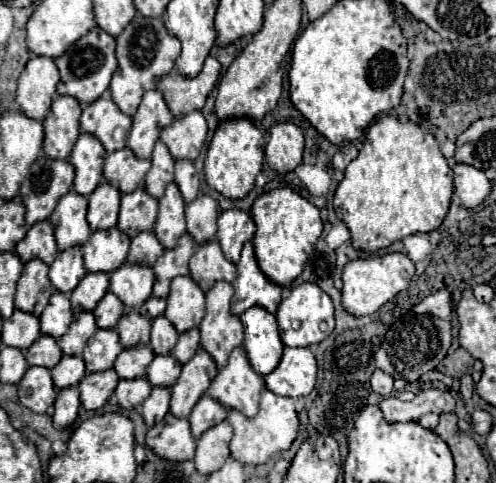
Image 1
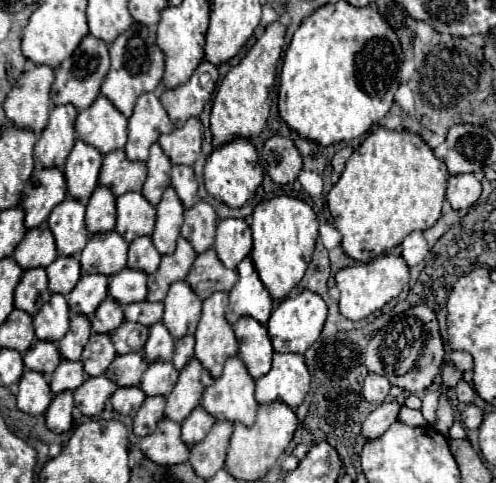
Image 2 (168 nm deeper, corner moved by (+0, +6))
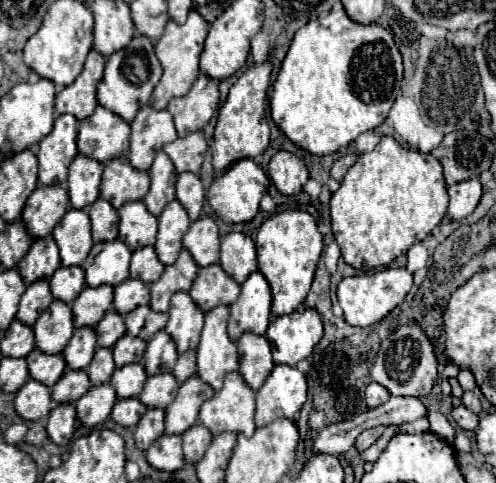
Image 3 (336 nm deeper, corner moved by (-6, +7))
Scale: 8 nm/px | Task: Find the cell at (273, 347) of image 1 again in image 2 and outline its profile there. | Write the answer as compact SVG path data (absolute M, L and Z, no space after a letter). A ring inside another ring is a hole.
M240 318L234 324L236 340L240 344L238 358L244 362L252 378L264 376L272 366L272 344L266 328L254 318Z

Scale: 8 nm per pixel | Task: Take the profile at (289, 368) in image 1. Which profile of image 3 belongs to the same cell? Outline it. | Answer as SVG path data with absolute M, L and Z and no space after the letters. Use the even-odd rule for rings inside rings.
M278 363L256 393L256 425L268 425L276 417L296 419L308 397L308 381L292 365Z

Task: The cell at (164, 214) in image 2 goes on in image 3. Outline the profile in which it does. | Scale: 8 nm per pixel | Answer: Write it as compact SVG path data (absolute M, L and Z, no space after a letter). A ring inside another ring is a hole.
M176 199L170 201L158 215L158 237L154 249L164 265L172 265L172 261L176 261L188 225L190 225L188 211Z

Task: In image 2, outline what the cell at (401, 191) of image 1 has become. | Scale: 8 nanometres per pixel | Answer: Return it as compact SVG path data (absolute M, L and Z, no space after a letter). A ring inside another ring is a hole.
M378 128L376 132L372 132L350 156L340 180L328 192L328 210L332 214L336 230L342 234L340 246L344 248L346 256L358 262L370 262L376 256L384 254L384 250L392 250L402 244L402 240L410 232L432 228L438 222L442 204L446 200L446 180L446 164L434 156L434 152L418 134L396 132L388 128Z

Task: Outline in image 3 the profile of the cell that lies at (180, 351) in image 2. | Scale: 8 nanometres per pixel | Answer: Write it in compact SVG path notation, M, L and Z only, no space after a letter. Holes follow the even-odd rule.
M184 351L180 357L178 357L178 363L174 367L174 377L184 383L192 373L196 373L196 351Z

